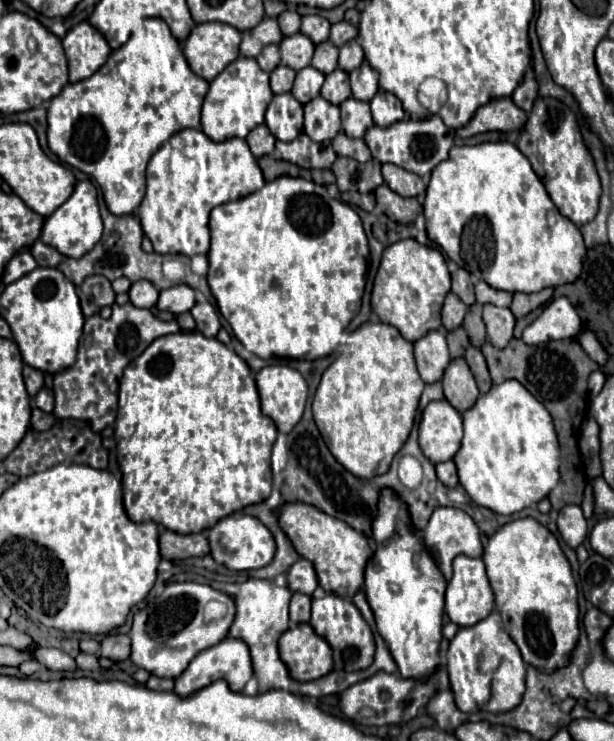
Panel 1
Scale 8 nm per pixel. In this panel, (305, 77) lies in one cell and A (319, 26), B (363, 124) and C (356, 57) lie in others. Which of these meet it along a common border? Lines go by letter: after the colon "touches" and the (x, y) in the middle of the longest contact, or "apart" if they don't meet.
A: apart
B: apart
C: apart

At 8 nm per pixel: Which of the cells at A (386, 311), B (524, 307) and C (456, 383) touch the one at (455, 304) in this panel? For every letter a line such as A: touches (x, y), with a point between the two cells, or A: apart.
A: touches (441, 310)
B: apart
C: apart

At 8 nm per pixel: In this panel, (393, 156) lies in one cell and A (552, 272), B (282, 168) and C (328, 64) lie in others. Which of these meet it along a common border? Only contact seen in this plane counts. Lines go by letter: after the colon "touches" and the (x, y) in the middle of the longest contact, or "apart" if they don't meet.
A: touches (441, 161)
B: apart
C: apart

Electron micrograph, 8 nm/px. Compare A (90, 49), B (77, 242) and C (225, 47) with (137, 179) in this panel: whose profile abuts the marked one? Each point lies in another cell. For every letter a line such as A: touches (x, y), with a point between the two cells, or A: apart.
A: touches (94, 72)
B: touches (96, 185)
C: touches (191, 68)

